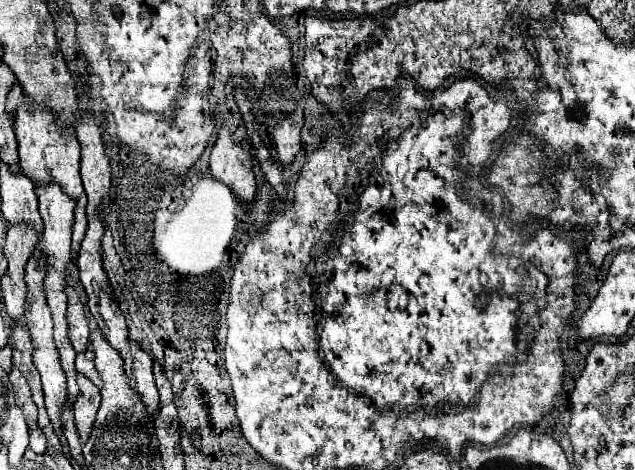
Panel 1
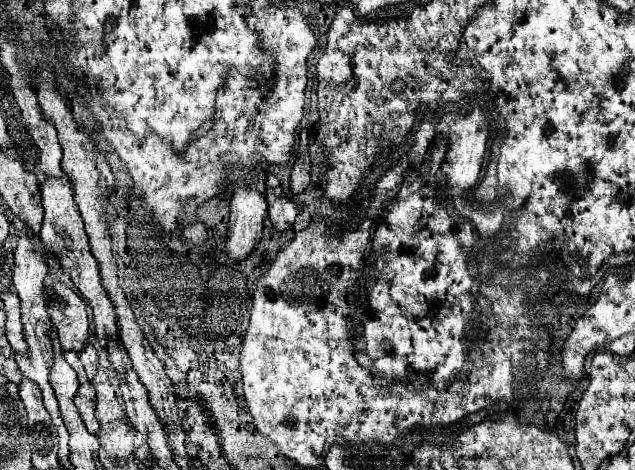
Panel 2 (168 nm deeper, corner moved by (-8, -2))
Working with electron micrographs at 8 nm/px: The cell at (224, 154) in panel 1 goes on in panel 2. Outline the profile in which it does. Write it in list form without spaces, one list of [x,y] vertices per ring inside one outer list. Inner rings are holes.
[[[242,182],[242,188],[234,192],[230,202],[228,236],[224,242],[224,252],[232,262],[246,260],[254,252],[262,236],[266,210],[264,196],[256,190],[246,190],[246,182]]]

